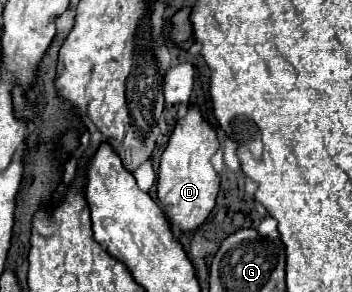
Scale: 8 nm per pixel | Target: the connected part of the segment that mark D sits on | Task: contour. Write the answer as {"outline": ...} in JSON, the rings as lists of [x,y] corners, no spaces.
{"outline":[[[190,104],[176,122],[158,170],[158,200],[162,208],[170,208],[168,218],[176,234],[194,230],[204,224],[210,210],[214,208],[220,190],[220,178],[212,166],[212,156],[216,150],[216,130],[208,122],[204,122],[200,108],[196,104]]]}

